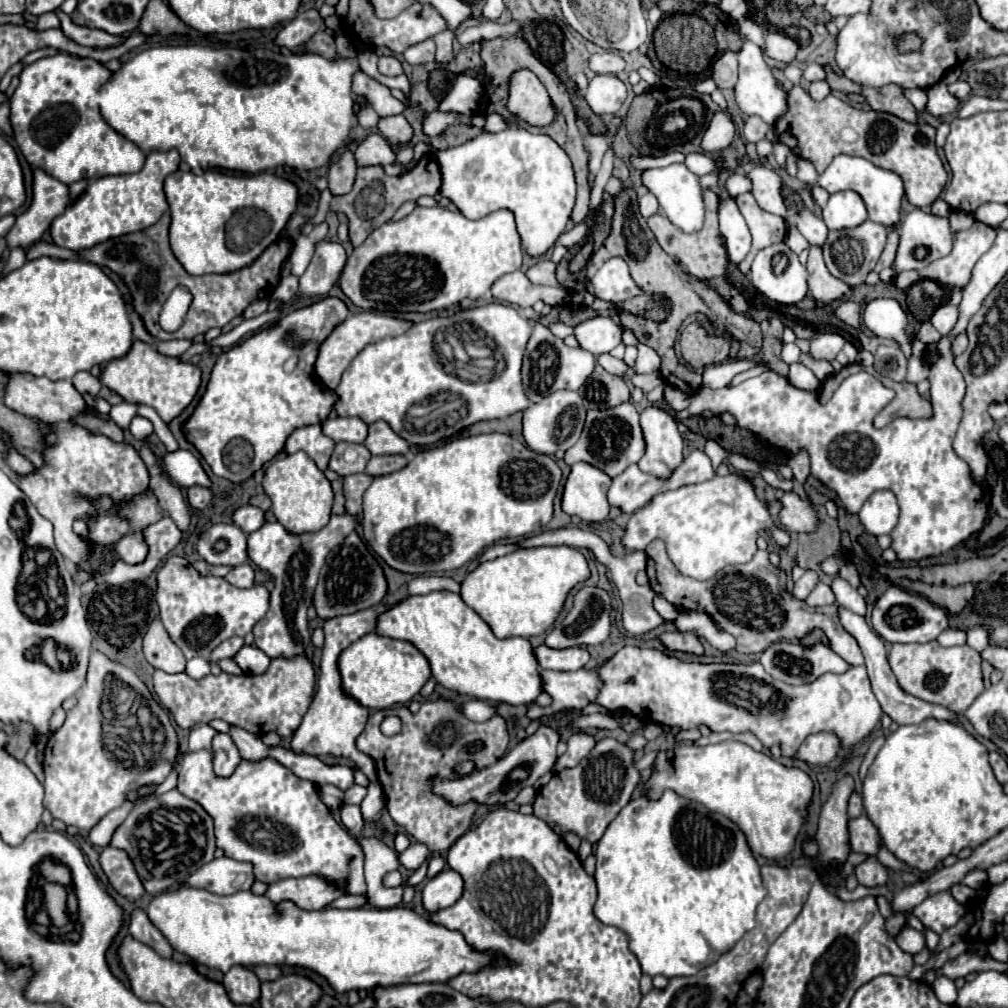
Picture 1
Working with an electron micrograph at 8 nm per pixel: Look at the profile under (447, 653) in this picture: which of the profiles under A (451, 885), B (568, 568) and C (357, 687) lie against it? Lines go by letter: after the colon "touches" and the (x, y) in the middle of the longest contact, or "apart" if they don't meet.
A: apart
B: touches (486, 622)
C: touches (412, 644)

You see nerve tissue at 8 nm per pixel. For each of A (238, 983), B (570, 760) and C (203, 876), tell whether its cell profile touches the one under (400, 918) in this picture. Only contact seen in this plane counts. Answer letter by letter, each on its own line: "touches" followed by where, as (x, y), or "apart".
A: touches (235, 965)
B: apart
C: touches (213, 892)

